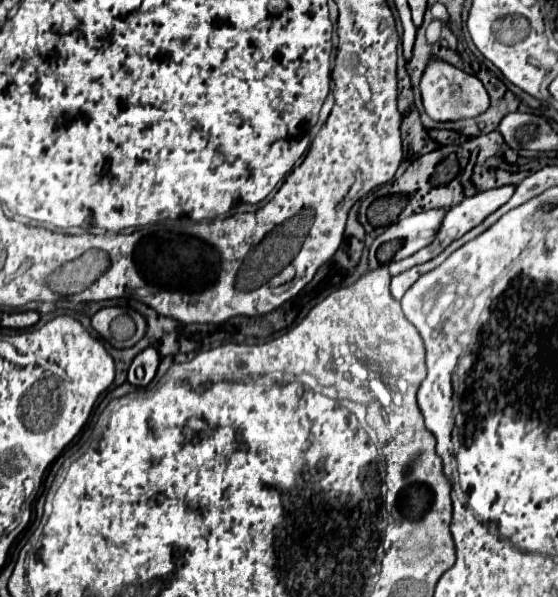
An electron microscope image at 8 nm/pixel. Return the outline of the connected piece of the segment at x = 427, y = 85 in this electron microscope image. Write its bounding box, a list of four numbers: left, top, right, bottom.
[420,57,490,123]

